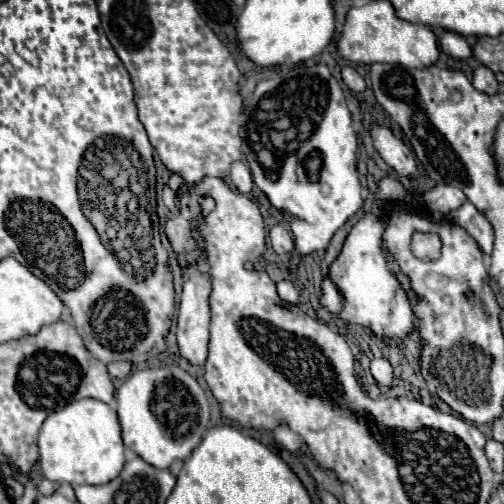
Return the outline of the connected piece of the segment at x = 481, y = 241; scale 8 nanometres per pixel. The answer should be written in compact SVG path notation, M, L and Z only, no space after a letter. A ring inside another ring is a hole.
M484 218L484 226L474 226L474 240L482 248L484 254L492 254L492 242L494 242L494 230L492 224Z

